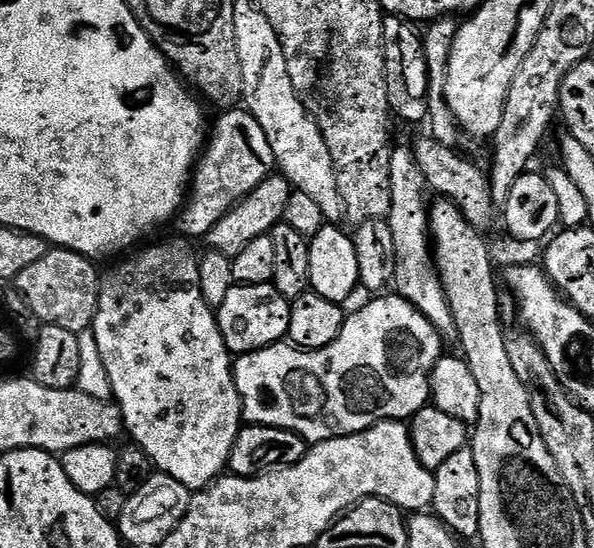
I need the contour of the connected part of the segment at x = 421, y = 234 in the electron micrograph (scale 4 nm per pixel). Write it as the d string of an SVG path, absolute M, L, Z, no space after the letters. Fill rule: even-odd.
M405 144L405 146L397 145L392 151L390 156L390 212L387 216L387 224L390 228L390 232L394 235L394 252L396 253L396 277L394 279L395 293L399 294L401 298L406 299L410 304L414 304L418 308L418 312L422 312L422 316L426 316L426 320L430 320L430 324L434 324L434 328L440 333L441 339L450 340L456 338L456 324L454 322L454 312L450 312L450 304L446 300L446 292L442 288L440 283L440 273L436 271L436 260L434 257L434 251L432 249L432 240L430 237L430 231L428 228L428 212L430 209L430 191L428 188L428 182L425 180L422 174L422 168L418 168L416 163L416 157L412 151L411 145Z

